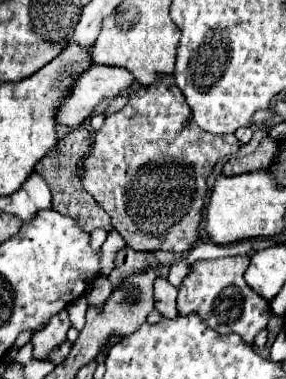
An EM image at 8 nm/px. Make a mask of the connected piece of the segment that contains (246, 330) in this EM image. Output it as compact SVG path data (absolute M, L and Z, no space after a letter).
M248 255L236 257L220 257L212 261L196 261L192 265L192 273L184 279L178 291L178 313L198 313L214 331L220 333L238 333L246 343L254 341L254 335L266 329L270 319L270 303L262 299L248 283L244 281L244 271L248 267Z

